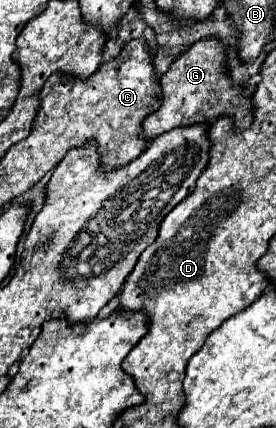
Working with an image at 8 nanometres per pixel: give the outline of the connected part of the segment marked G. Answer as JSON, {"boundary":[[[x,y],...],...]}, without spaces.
{"boundary":[[[212,40],[196,42],[188,52],[184,52],[166,74],[160,78],[160,108],[148,114],[142,120],[142,140],[152,140],[172,128],[206,124],[210,118],[234,118],[234,132],[242,132],[252,124],[252,100],[244,92],[244,88],[236,86],[222,70],[224,70],[224,48]]]}

